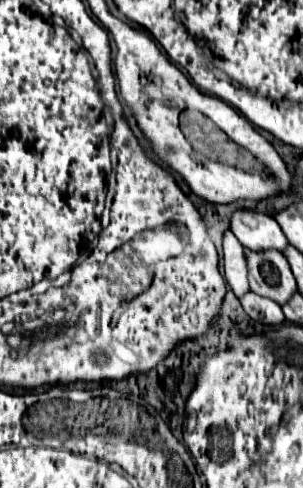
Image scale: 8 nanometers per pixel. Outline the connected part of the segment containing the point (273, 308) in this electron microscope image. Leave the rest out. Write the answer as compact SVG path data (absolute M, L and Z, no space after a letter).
M248 292L244 298L240 298L240 302L242 302L242 308L246 310L246 314L252 320L258 320L266 326L278 326L286 320L284 314L282 314L282 308L276 302L262 298L254 292Z

